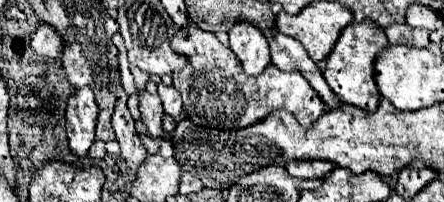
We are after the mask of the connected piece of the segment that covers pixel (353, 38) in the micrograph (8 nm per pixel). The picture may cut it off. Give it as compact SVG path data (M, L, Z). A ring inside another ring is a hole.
M370 20L350 22L342 30L336 44L338 46L334 46L334 50L330 52L326 60L326 70L324 70L324 78L328 86L334 90L334 94L341 102L368 110L368 112L375 112L380 102L380 90L374 78L374 62L378 54L388 46L388 38L384 30L376 22L370 22Z

